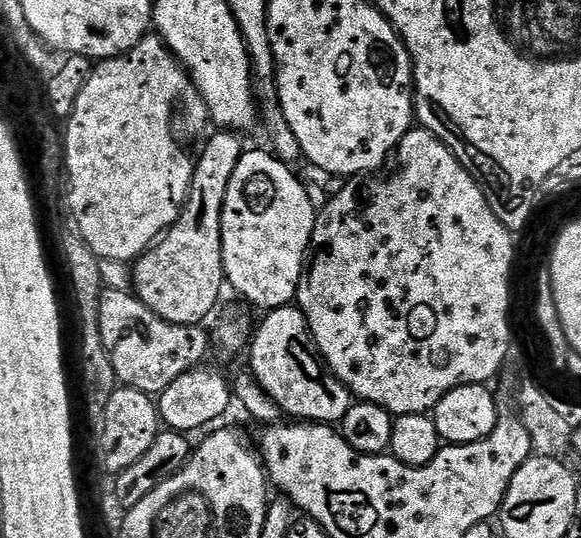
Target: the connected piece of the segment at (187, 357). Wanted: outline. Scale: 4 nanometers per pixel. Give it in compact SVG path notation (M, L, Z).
M103 288L97 298L96 328L100 331L102 346L110 357L112 367L116 371L119 382L127 389L135 389L141 393L160 395L180 375L199 368L210 349L210 337L205 333L202 325L181 325L180 323L168 323L160 319L131 291L116 291Z

